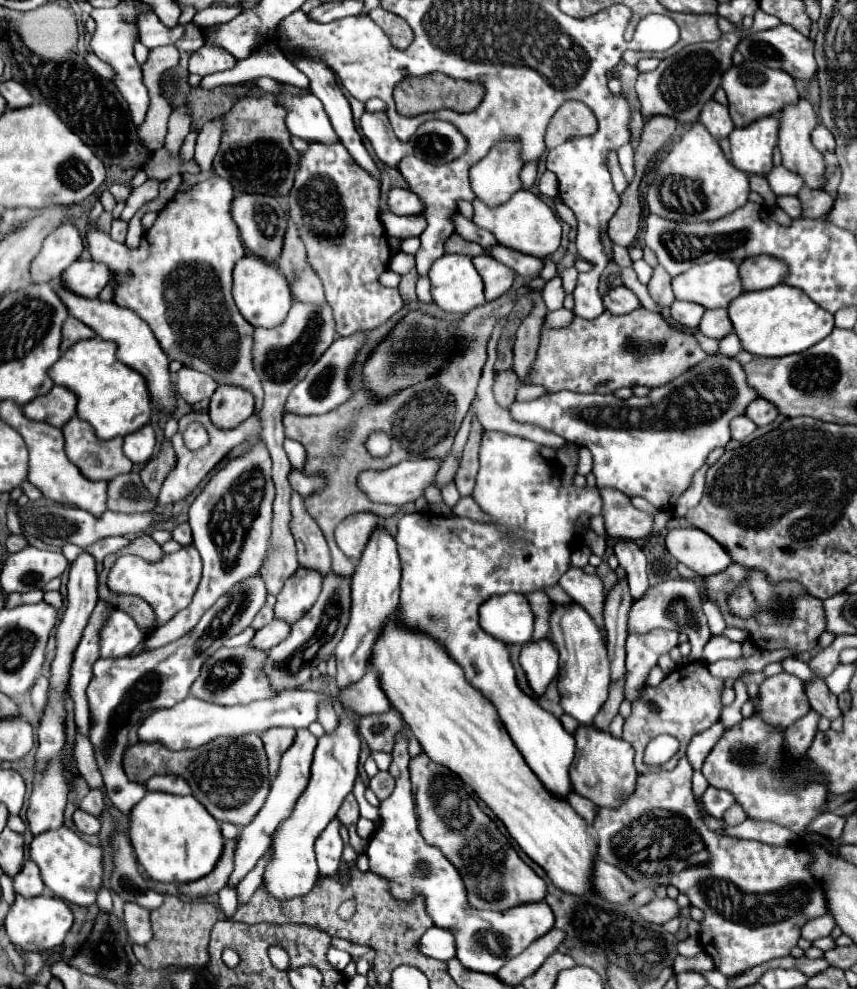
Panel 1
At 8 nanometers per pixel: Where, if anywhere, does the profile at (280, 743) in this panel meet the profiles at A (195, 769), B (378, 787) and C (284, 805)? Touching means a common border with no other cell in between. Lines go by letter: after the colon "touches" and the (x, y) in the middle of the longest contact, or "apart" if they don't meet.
A: touches (266, 757)
B: apart
C: touches (283, 753)

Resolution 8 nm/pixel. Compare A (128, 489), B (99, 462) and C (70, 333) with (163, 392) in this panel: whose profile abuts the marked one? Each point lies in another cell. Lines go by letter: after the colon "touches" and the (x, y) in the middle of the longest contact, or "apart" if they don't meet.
A: apart
B: apart
C: touches (85, 324)

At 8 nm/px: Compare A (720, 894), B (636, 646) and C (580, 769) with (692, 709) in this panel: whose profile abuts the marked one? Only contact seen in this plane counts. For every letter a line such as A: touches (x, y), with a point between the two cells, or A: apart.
A: touches (674, 766)
B: touches (640, 696)
C: touches (634, 754)

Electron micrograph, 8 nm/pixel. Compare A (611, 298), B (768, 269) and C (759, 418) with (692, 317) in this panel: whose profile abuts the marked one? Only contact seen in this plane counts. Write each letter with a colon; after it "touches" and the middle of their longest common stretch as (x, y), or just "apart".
A: apart
B: apart
C: apart

